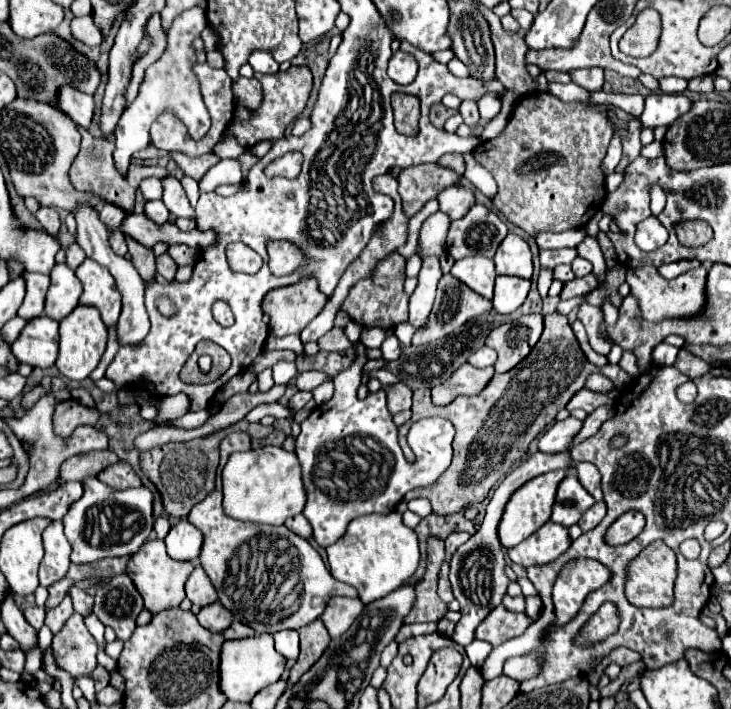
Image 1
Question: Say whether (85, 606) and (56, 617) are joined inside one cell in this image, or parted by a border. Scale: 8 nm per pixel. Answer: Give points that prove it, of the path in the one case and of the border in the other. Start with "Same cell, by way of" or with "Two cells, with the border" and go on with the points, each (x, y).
Two cells, with the border (68, 593), (70, 594), (72, 600), (74, 613)

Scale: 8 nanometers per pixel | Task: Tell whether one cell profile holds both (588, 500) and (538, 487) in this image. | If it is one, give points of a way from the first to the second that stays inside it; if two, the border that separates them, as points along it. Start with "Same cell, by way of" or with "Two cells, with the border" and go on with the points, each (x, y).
Two cells, with the border (550, 519), (559, 484), (573, 470)

